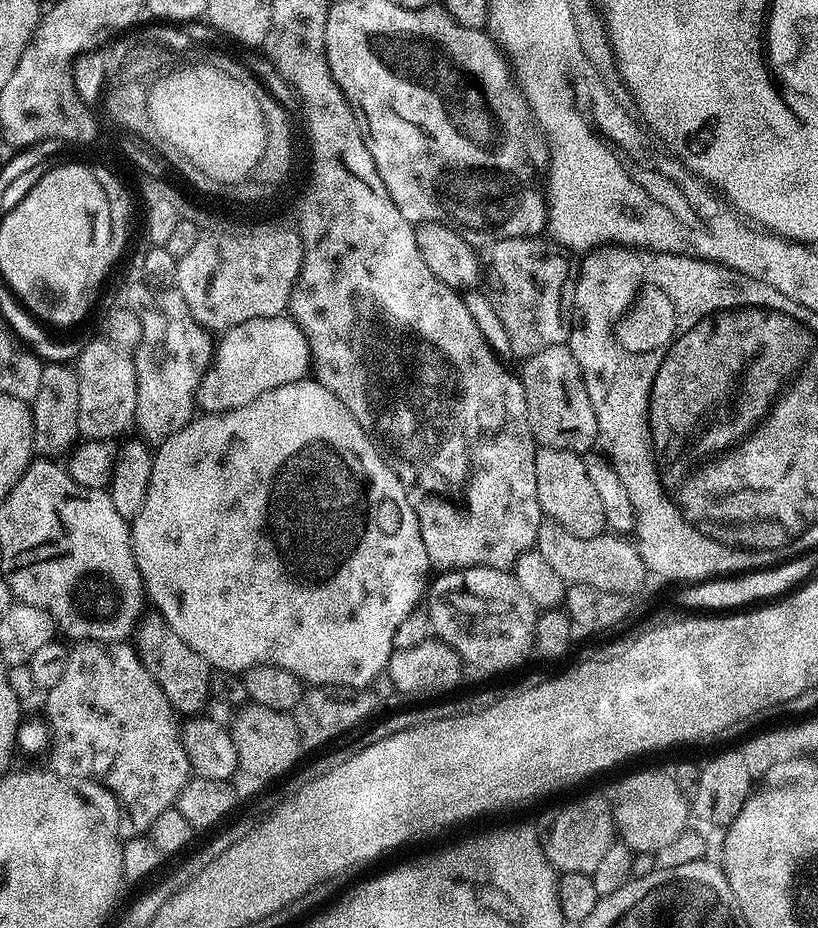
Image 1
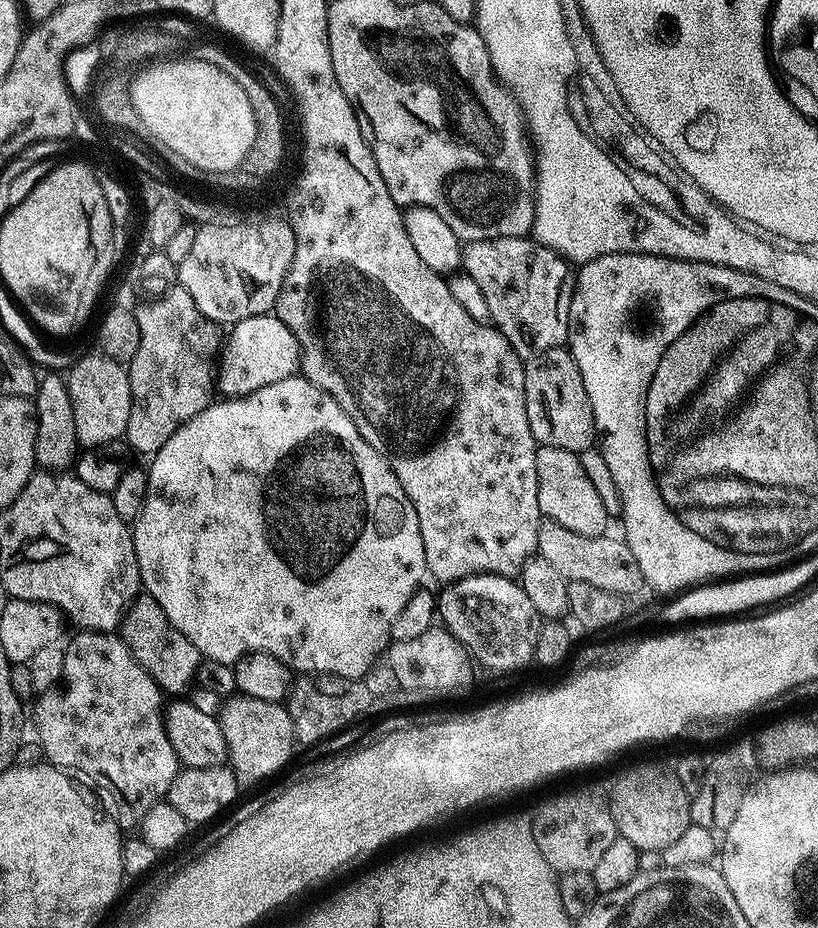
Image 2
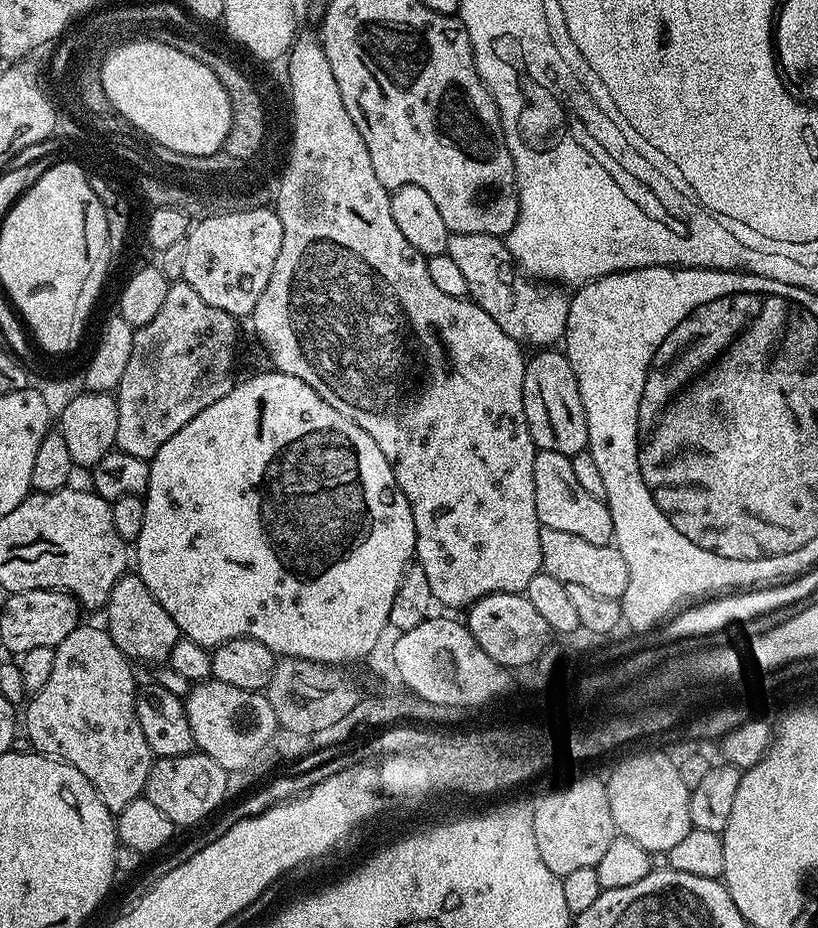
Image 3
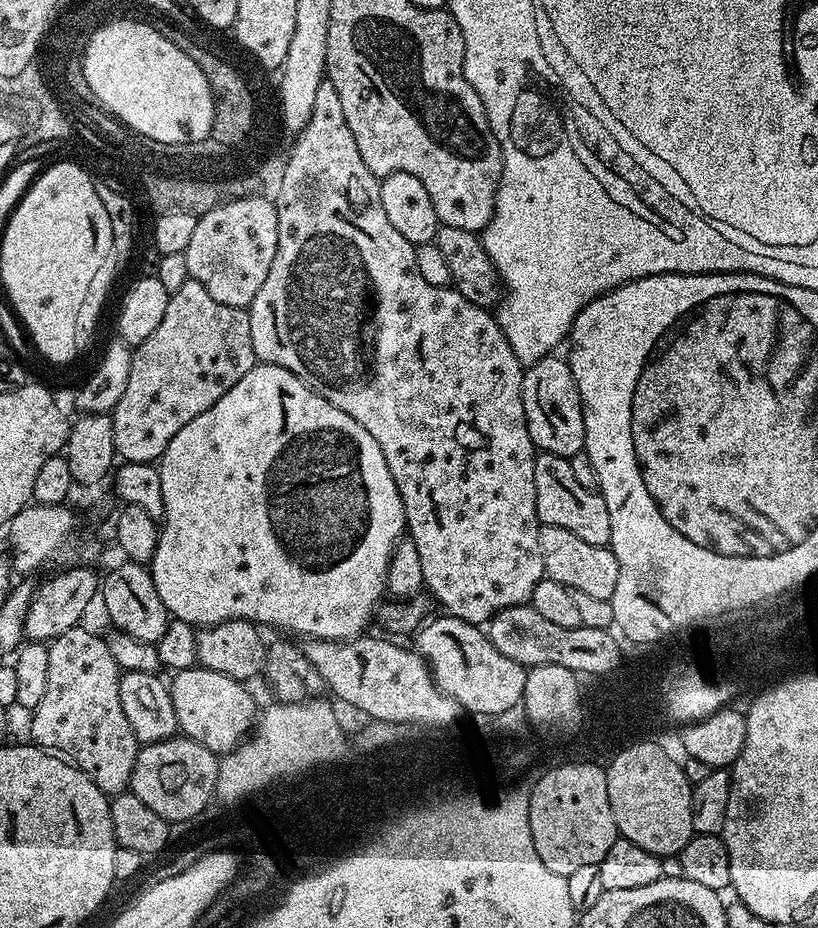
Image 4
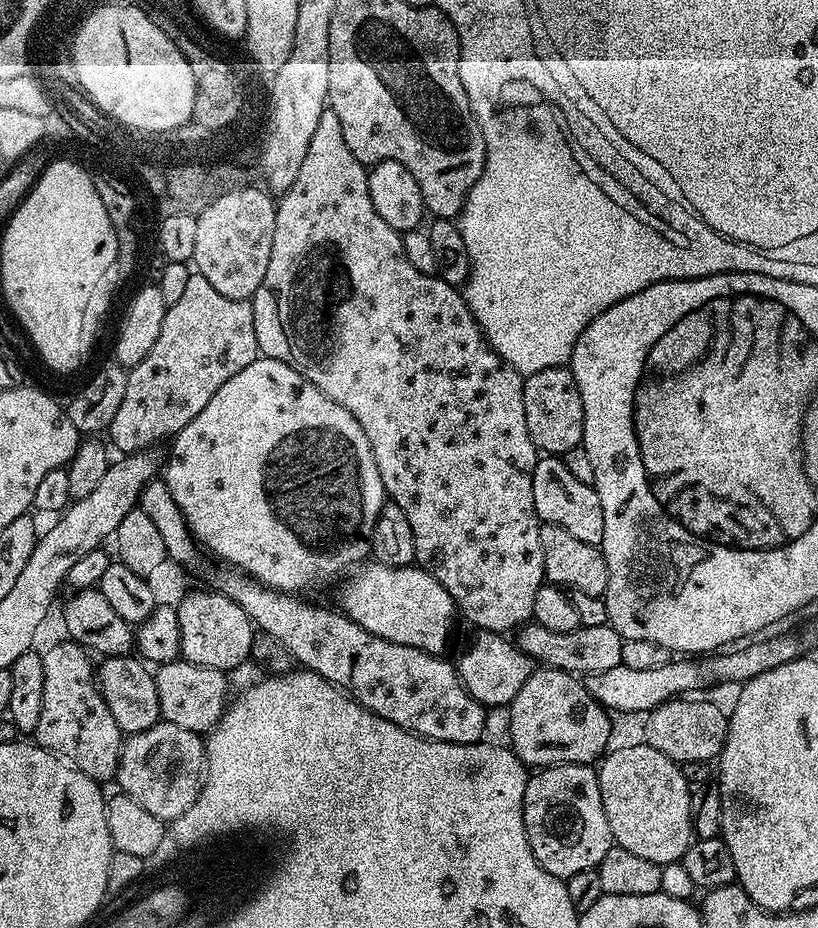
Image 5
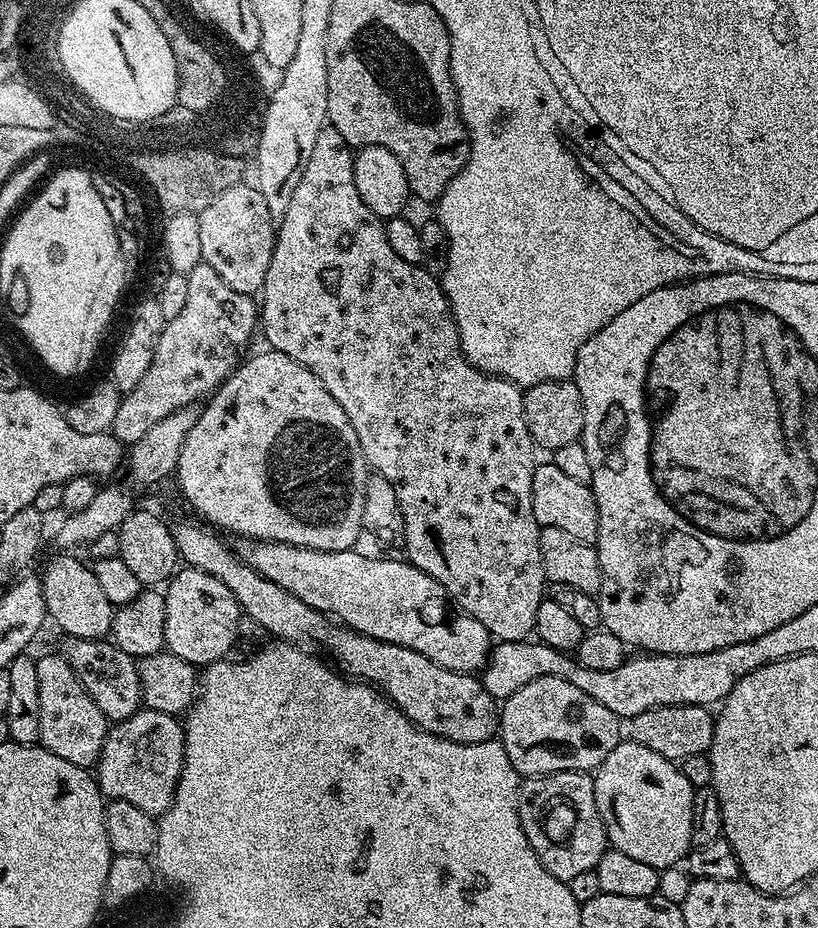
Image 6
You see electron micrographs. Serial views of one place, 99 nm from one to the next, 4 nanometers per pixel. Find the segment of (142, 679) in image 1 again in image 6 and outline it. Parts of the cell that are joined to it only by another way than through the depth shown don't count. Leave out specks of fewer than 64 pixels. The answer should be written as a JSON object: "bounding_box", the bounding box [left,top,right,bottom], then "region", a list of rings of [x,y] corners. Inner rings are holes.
{"bounding_box":[38,654,110,770],"region":[[[62,654],[39,657],[38,666],[38,734],[39,747],[45,748],[51,756],[66,758],[78,770],[88,770],[95,765],[102,754],[102,746],[108,737],[110,722],[98,710],[94,698],[86,694],[86,686]]]}

